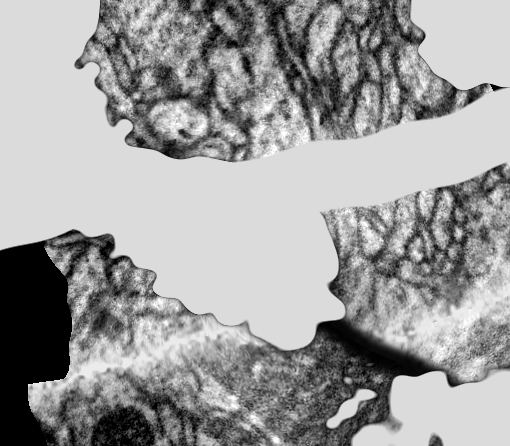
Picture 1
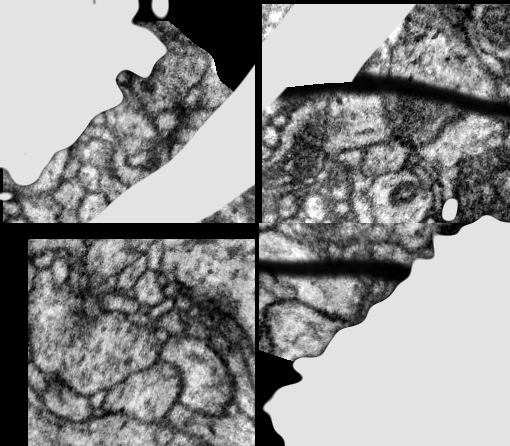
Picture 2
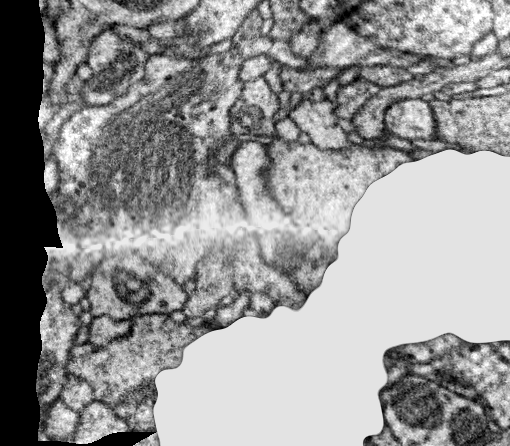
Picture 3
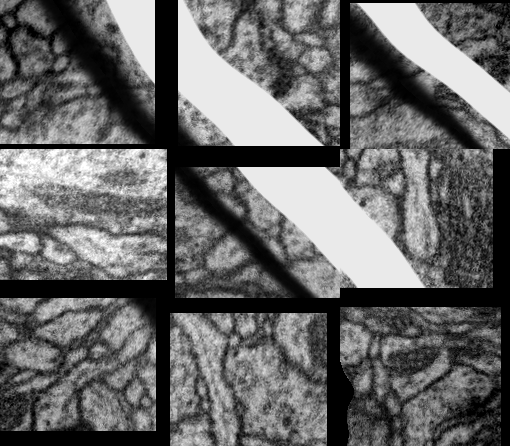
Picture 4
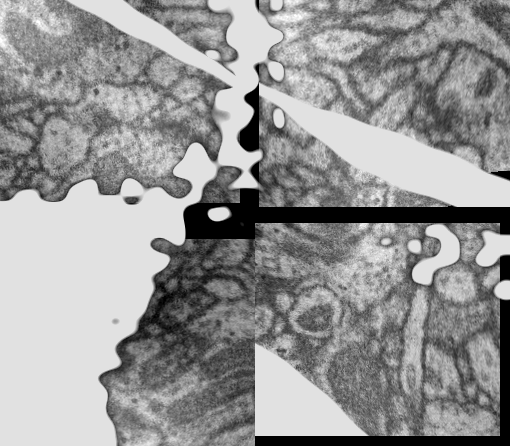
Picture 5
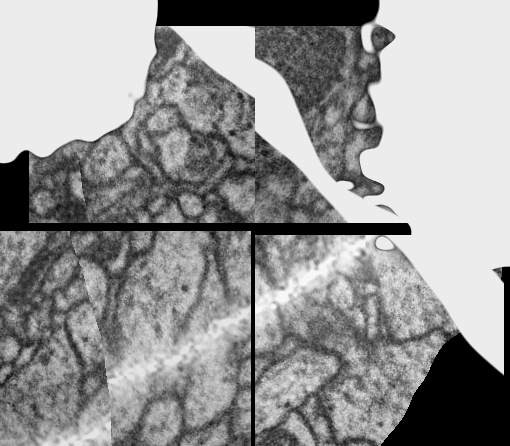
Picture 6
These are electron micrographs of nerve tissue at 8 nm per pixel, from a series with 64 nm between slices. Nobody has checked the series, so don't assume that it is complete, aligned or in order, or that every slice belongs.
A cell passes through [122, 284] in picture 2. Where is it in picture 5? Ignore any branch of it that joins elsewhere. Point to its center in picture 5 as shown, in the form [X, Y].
[230, 252]

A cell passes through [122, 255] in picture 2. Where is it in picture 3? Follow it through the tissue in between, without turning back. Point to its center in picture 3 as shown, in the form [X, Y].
[507, 18]

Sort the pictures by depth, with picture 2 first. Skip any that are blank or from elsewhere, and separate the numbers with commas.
2, 6, 3, 1, 4, 5

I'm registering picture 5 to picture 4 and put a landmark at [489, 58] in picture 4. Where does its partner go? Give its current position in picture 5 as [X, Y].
[90, 102]

